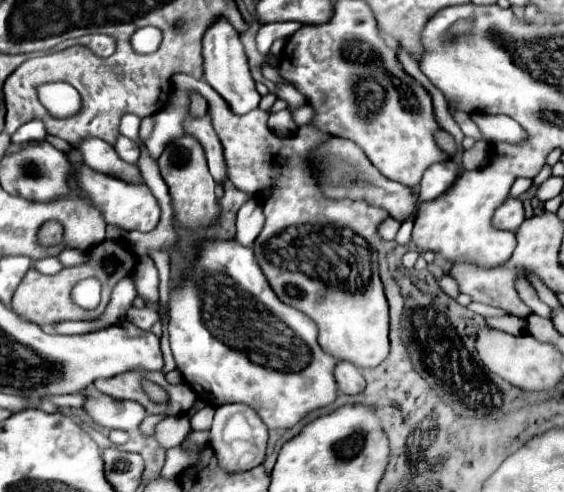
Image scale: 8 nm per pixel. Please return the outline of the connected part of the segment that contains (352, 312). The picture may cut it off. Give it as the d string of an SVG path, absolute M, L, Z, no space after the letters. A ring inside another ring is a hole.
M177 73L169 81L171 92L165 107L153 115L155 129L145 141L149 155L159 159L165 145L183 135L183 122L190 105L189 93L201 93L209 103L213 129L223 145L227 179L241 191L263 195L265 225L253 243L253 251L269 285L283 303L303 311L317 323L319 345L331 357L337 361L351 361L365 369L381 365L389 357L391 341L389 303L379 279L375 241L377 225L387 213L361 201L331 201L323 197L317 179L309 175L305 157L311 145L329 139L329 135L303 125L291 137L277 137L267 127L267 111L253 109L245 115L235 115L203 79ZM273 157L285 157L291 161L291 167L273 165ZM325 239L335 247L351 245L351 251L325 251Z

